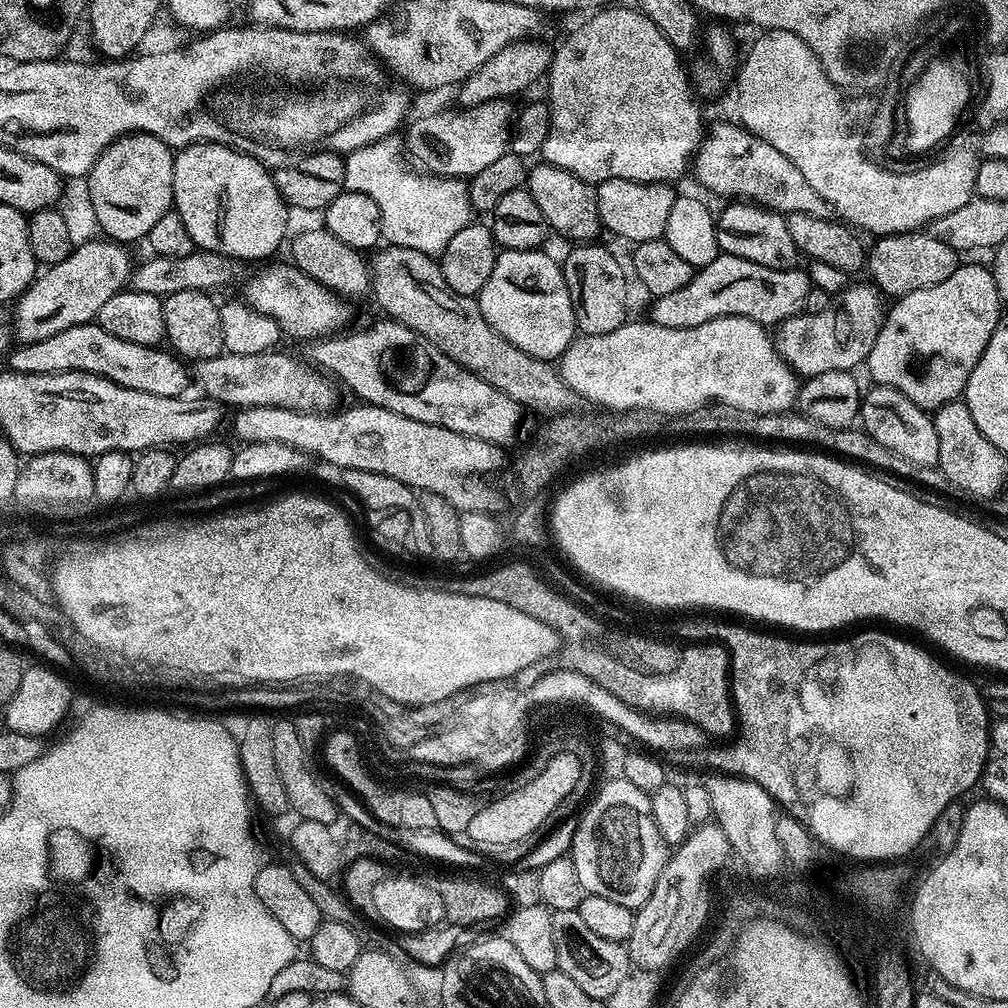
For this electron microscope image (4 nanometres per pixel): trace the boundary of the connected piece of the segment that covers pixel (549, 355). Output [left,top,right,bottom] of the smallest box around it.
[478,250,577,361]

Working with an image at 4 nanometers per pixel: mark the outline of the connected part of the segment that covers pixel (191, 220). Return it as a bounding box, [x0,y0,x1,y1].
[172,143,290,262]

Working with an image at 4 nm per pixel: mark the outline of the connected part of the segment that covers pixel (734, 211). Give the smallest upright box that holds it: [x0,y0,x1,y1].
[718,202,799,270]

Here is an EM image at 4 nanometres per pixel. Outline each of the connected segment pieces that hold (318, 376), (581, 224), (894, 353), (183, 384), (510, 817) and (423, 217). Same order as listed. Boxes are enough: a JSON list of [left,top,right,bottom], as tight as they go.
[[194,350,338,414],[526,163,602,242],[866,263,1002,410],[11,322,190,396],[467,752,580,846],[344,135,474,257]]

